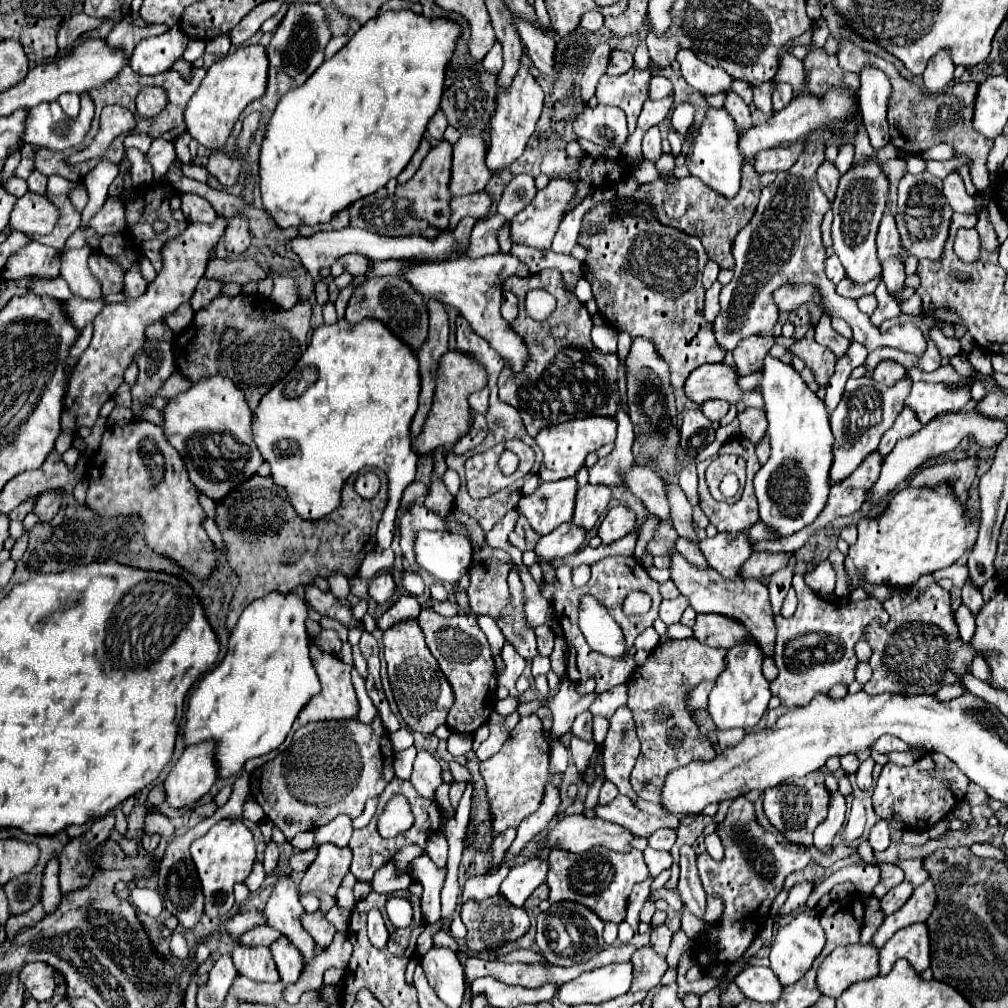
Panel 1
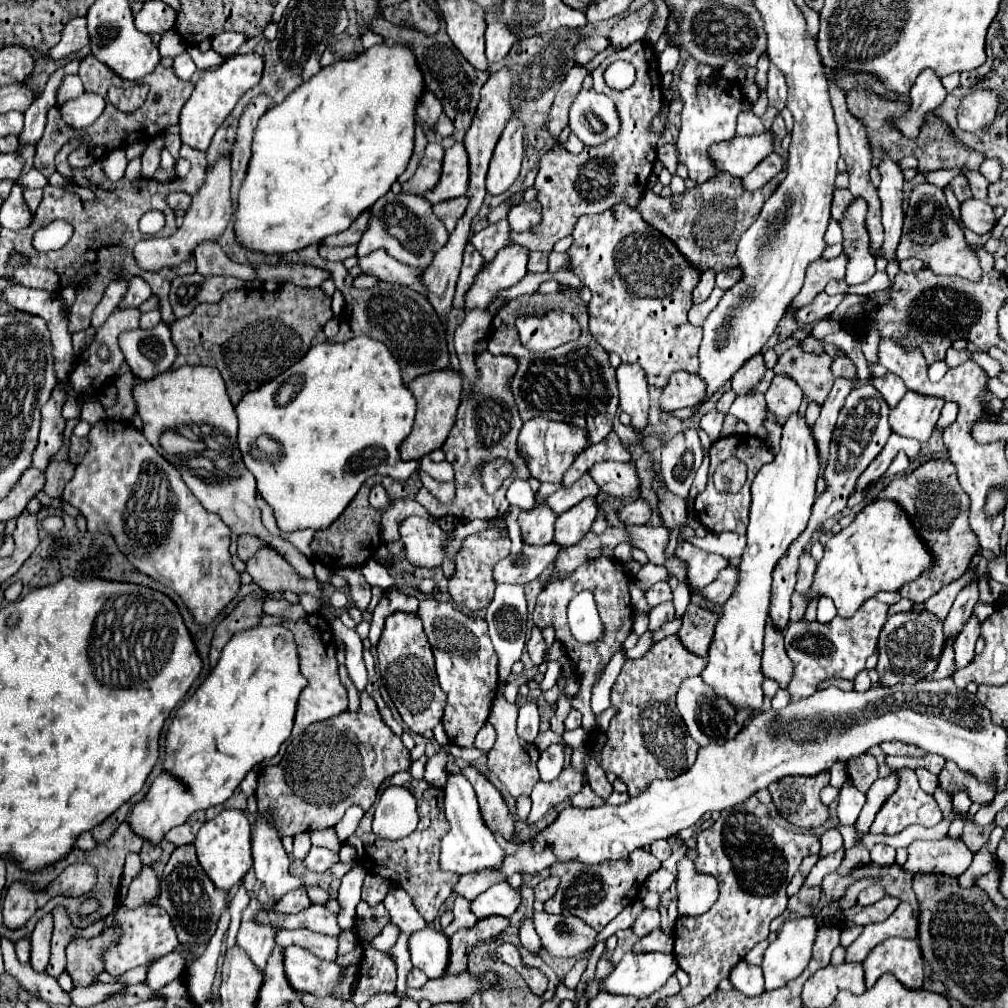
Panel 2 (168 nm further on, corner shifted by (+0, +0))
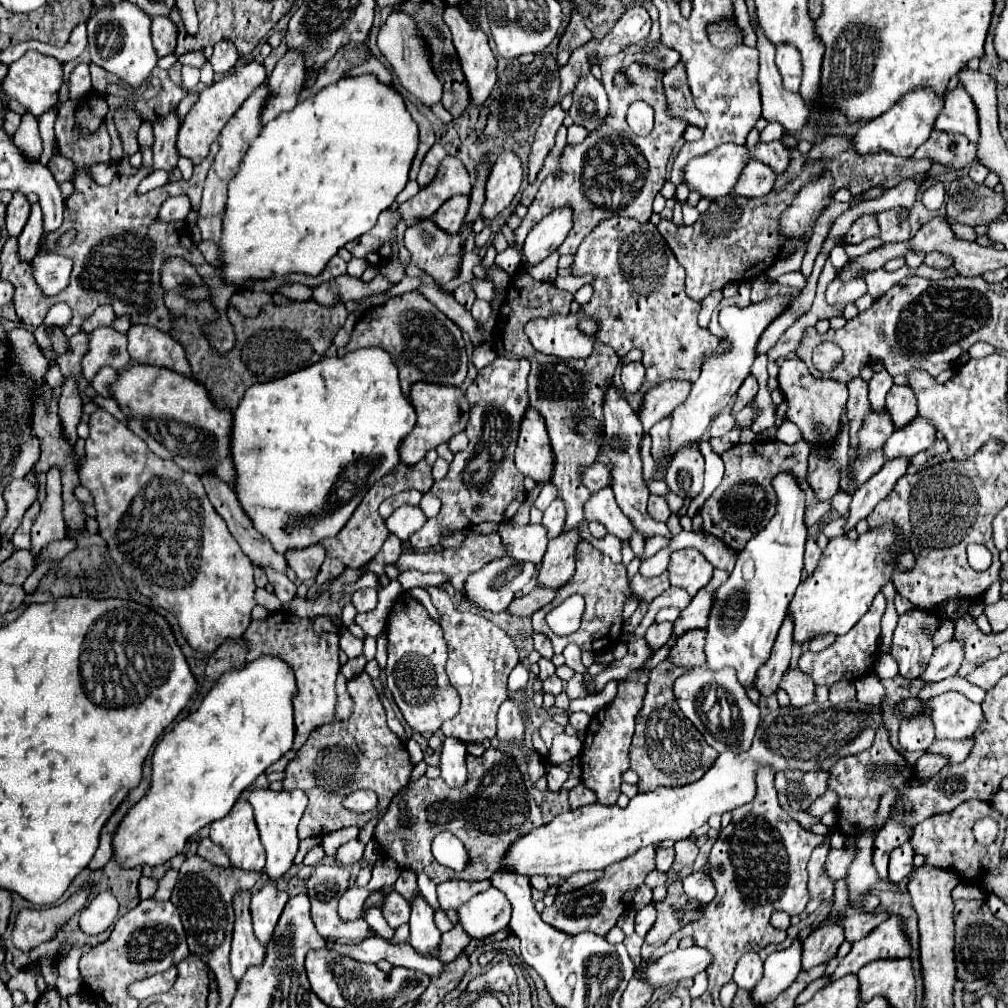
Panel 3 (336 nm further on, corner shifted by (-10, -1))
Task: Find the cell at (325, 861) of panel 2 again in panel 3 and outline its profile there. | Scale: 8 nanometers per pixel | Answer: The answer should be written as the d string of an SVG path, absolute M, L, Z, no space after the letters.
M357 839L349 841L337 849L335 859L343 865L355 865L363 857L363 849L365 849L365 845L361 841L357 841Z

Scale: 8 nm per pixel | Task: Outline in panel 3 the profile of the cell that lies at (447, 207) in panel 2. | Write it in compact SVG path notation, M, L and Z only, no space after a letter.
M461 195L461 197L451 197L449 201L445 201L439 211L433 215L435 223L449 231L449 233L457 233L461 229L463 217L467 215L467 207L469 207L469 197Z

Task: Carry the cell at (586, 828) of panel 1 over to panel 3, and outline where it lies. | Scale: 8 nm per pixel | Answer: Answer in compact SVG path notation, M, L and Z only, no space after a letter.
M453 879L453 881L445 881L441 885L437 885L437 895L439 895L439 903L443 911L449 909L459 909L459 905L463 905L465 901L469 901L471 897L487 891L491 887L491 881L461 881L461 879Z

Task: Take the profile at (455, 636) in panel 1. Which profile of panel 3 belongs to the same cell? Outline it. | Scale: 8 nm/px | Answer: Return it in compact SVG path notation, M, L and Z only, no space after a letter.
M429 587L427 591L431 593L431 601L441 617L439 625L449 647L447 675L461 697L459 713L453 719L445 721L441 729L447 737L455 737L463 743L483 743L485 739L493 739L499 705L507 699L507 677L511 669L519 663L517 649L511 637L493 621L475 613L459 611L445 589Z

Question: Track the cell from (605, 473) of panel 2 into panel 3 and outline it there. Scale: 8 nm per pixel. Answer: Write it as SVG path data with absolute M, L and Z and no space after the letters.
M593 463L583 471L583 483L589 487L591 493L609 487L609 479L611 479L611 471L603 463Z

